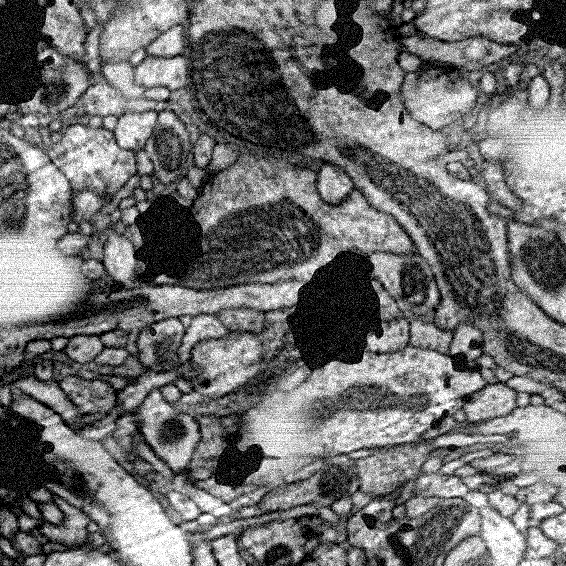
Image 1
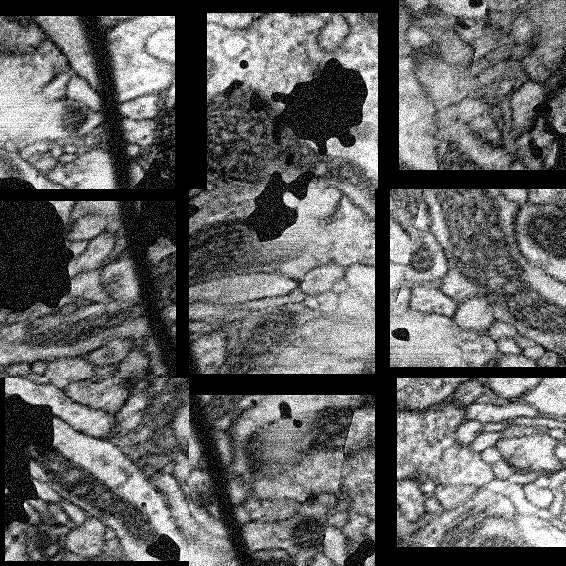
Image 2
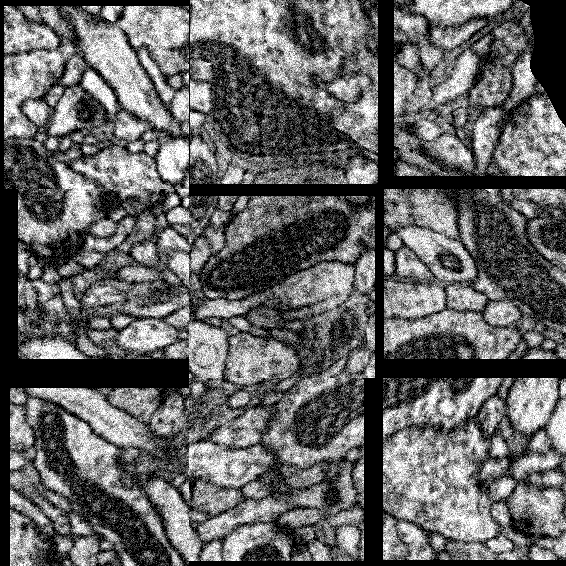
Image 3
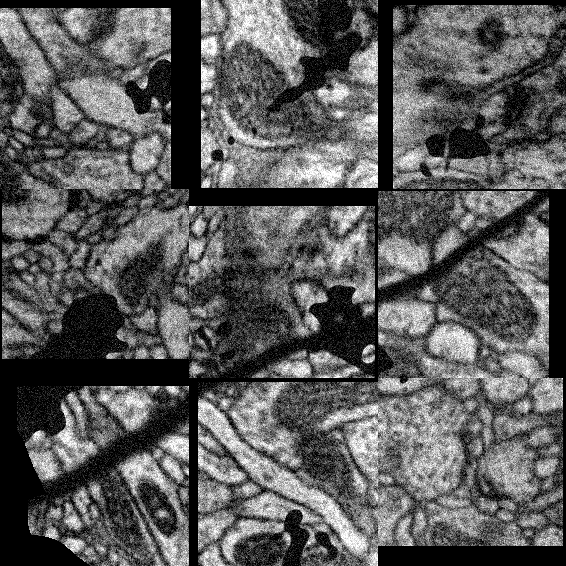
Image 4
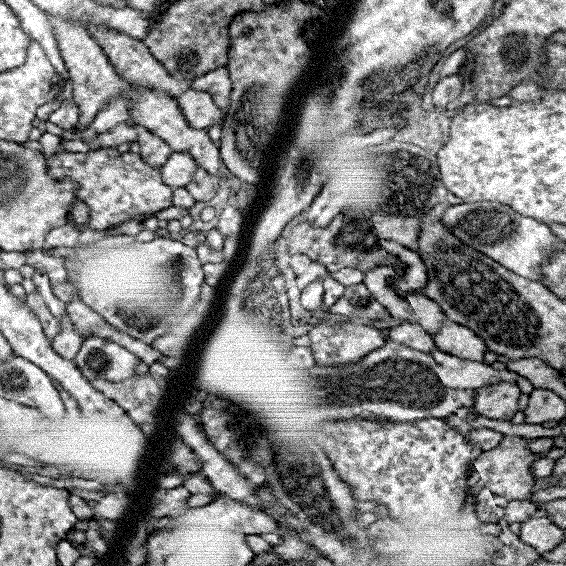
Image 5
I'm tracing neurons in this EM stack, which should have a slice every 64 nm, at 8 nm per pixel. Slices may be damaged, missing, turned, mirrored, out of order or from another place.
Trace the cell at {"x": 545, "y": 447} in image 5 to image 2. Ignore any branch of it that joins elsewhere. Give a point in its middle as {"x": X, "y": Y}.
{"x": 512, "y": 431}

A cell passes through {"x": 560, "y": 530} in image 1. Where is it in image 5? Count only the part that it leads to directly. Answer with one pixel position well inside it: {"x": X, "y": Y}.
{"x": 539, "y": 532}

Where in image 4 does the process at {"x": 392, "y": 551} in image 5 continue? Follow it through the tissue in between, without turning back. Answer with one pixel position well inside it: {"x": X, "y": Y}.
{"x": 378, "y": 528}

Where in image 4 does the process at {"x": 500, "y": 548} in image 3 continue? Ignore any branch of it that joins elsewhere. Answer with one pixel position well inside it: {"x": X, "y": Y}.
{"x": 446, "y": 501}

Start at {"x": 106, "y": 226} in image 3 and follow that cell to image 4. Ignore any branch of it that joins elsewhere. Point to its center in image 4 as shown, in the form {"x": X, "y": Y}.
{"x": 72, "y": 223}

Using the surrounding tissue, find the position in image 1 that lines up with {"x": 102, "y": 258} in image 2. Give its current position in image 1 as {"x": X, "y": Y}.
{"x": 104, "y": 246}

